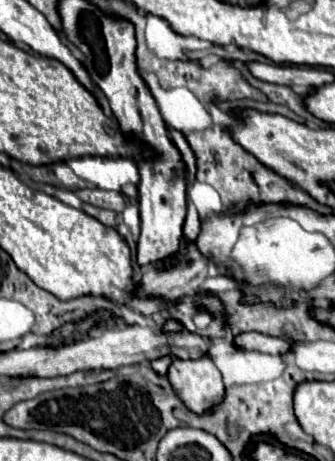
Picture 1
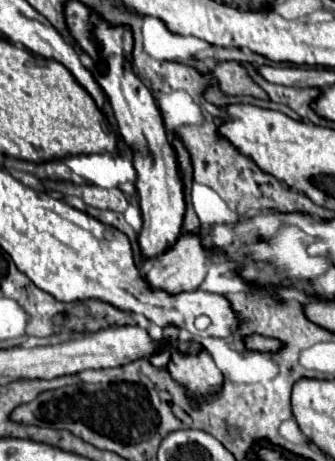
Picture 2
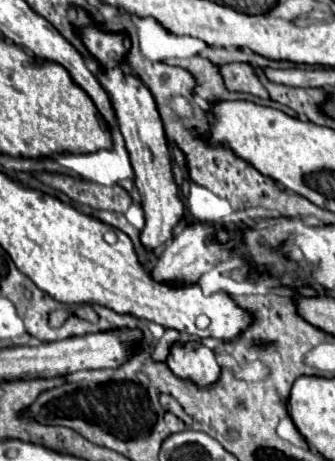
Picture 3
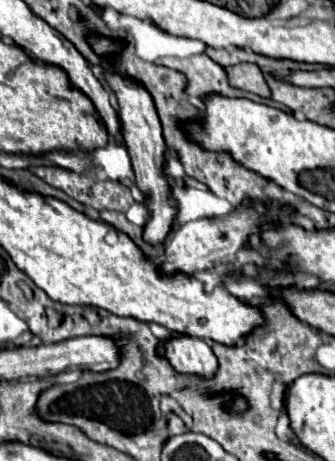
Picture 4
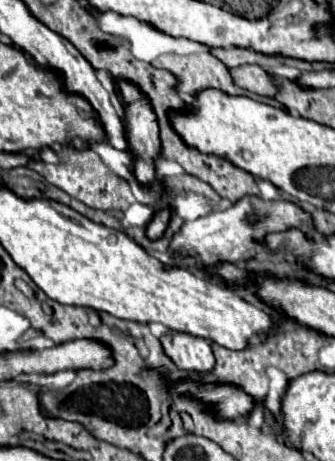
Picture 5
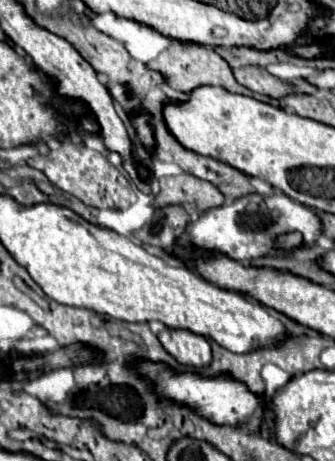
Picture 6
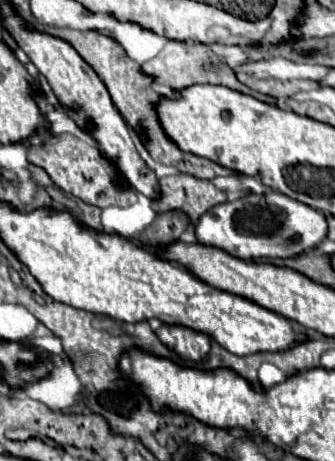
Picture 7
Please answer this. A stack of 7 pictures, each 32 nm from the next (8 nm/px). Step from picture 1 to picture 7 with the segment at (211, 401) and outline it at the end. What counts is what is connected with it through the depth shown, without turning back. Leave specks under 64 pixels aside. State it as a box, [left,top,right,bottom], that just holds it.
[156,324,210,362]

